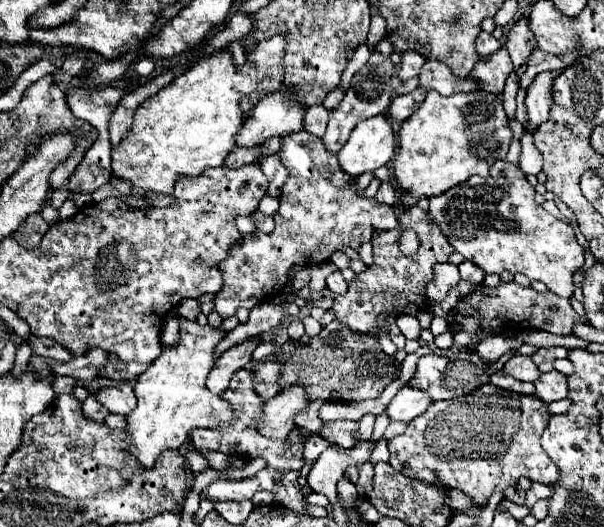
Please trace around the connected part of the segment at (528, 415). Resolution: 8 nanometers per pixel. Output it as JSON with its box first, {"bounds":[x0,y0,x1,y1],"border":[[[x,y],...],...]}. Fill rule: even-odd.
{"bounds":[389,383,561,507],"border":[[[487,383],[475,393],[463,395],[461,399],[435,401],[423,415],[413,419],[403,435],[389,441],[389,465],[405,477],[459,489],[469,495],[475,505],[483,507],[495,489],[503,493],[507,487],[515,487],[521,477],[529,477],[545,485],[553,485],[559,479],[561,471],[557,471],[557,465],[549,459],[539,443],[549,419],[549,405],[541,403],[541,399],[537,399],[535,395],[505,391]]]}

